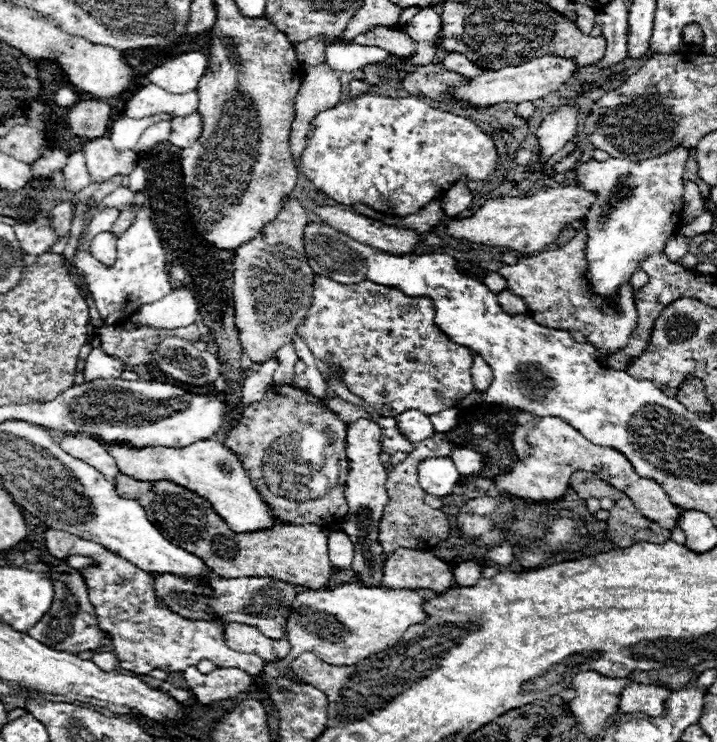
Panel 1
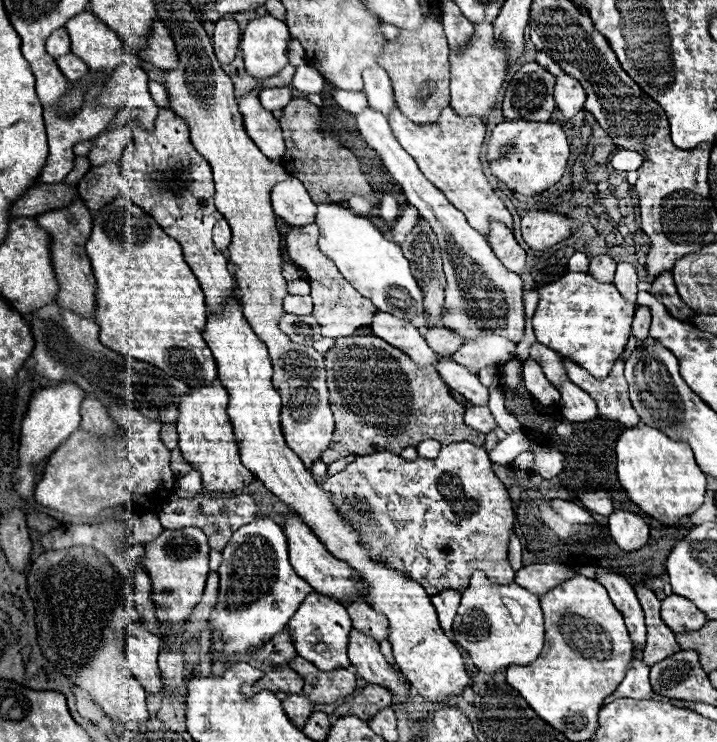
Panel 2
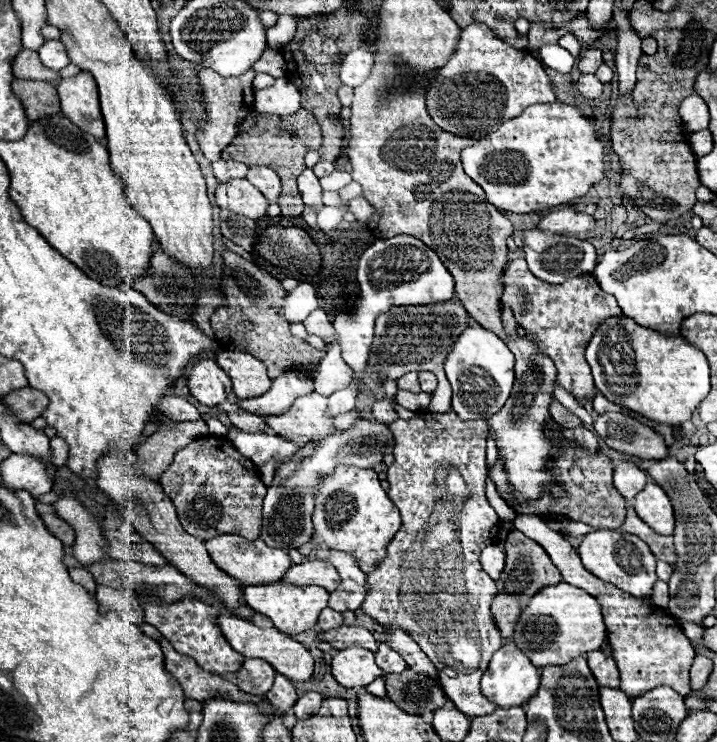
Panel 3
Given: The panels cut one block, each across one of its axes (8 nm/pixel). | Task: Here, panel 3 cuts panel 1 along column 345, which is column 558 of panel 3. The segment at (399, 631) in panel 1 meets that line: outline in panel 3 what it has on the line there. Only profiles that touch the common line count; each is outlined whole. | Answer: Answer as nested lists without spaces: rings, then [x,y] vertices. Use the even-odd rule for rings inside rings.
[[[568,582],[546,586],[536,596],[532,596],[510,640],[516,642],[518,648],[538,668],[568,664],[570,660],[574,660],[574,656],[582,656],[590,650],[602,648],[606,640],[606,624],[602,608],[594,596]]]

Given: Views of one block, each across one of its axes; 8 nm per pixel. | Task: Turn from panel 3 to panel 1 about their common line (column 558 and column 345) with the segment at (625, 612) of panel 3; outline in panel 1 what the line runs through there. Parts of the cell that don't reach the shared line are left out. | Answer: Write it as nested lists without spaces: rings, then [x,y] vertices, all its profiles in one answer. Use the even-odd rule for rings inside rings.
[[[330,532],[328,534],[328,554],[332,568],[348,570],[354,556],[354,544],[348,540],[346,532]]]

